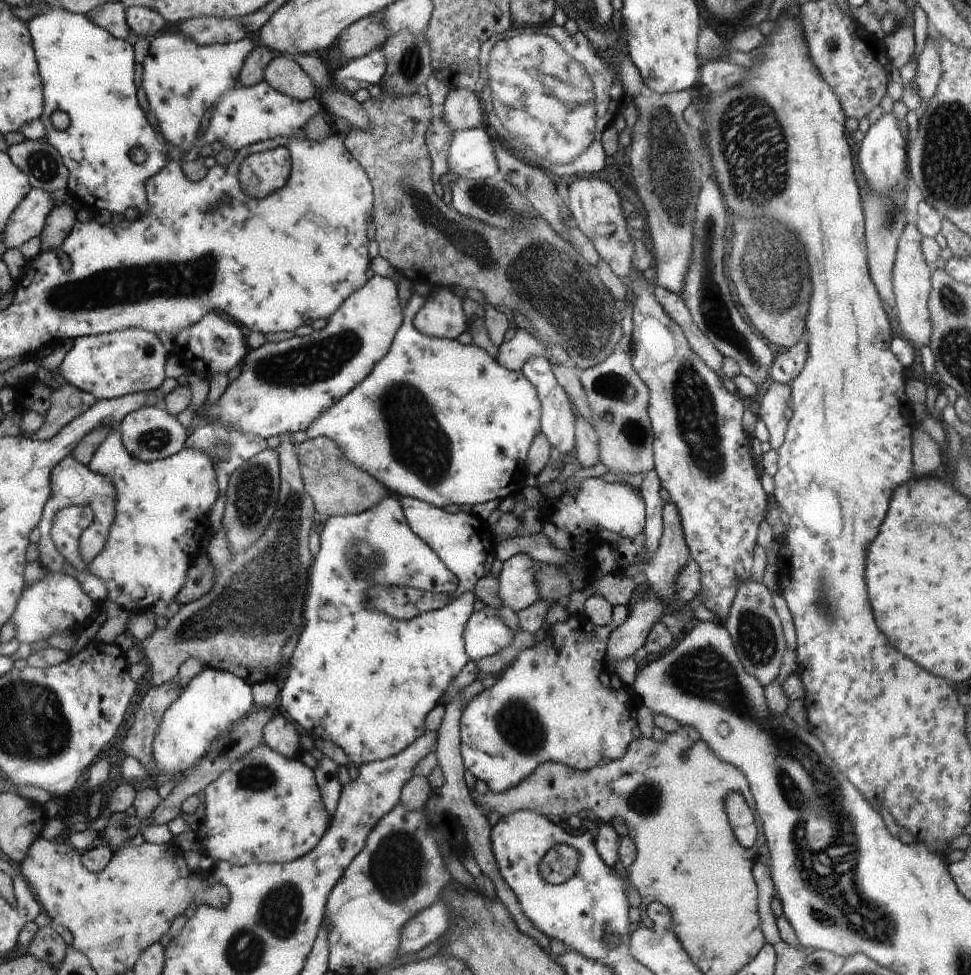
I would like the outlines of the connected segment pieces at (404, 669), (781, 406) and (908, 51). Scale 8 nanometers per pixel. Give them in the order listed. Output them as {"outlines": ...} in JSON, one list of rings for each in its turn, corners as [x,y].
{"outlines":[[[[391,495],[388,498],[382,498],[376,506],[370,506],[368,510],[358,514],[346,513],[342,516],[327,517],[322,520],[324,529],[319,534],[320,550],[316,557],[313,558],[311,564],[308,592],[305,597],[304,620],[306,620],[306,624],[304,624],[304,630],[299,634],[296,647],[281,678],[280,706],[292,720],[296,720],[296,723],[304,728],[305,733],[309,734],[313,739],[321,738],[340,746],[349,760],[356,765],[381,761],[400,754],[406,746],[416,742],[427,731],[424,727],[424,720],[426,720],[428,712],[432,712],[440,704],[438,700],[448,690],[450,681],[454,680],[460,674],[460,670],[468,663],[469,658],[465,651],[464,636],[462,634],[464,634],[468,618],[472,616],[476,596],[473,592],[464,592],[460,596],[450,598],[448,604],[441,606],[440,610],[424,612],[406,621],[385,619],[382,612],[368,608],[366,594],[368,594],[369,588],[374,588],[374,586],[394,586],[394,588],[403,588],[406,592],[427,593],[434,597],[439,594],[446,595],[456,592],[456,588],[459,585],[458,578],[452,574],[451,570],[448,570],[448,567],[438,558],[438,555],[430,546],[422,538],[418,538],[413,530],[410,530],[397,496]]],[[[769,382],[761,394],[760,411],[756,415],[768,429],[768,443],[772,450],[777,451],[785,441],[788,418],[784,411],[790,402],[791,388],[789,384]]],[[[906,24],[896,25],[891,34],[883,38],[885,44],[885,55],[890,59],[891,66],[902,68],[906,62],[914,60],[914,48],[916,48],[913,26]]]]}

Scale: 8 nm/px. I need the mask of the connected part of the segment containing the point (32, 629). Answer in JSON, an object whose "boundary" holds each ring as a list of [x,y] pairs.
{"boundary":[[[45,571],[45,576],[32,586],[23,588],[18,600],[18,606],[12,614],[10,621],[14,623],[15,637],[22,644],[32,644],[50,638],[52,634],[64,632],[64,630],[82,630],[86,620],[97,612],[99,601],[93,601],[82,592],[82,586],[68,574]]]}

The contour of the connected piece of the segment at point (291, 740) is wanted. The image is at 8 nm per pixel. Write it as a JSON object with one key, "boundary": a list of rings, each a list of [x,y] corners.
{"boundary":[[[283,716],[272,717],[263,728],[263,744],[286,758],[298,758],[302,740],[292,722]]]}

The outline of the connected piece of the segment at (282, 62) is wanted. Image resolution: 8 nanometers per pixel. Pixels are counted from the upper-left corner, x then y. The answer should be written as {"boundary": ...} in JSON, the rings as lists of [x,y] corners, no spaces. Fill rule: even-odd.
{"boundary":[[[276,55],[264,69],[264,81],[274,90],[304,101],[313,99],[316,86],[302,67],[289,56]]]}

